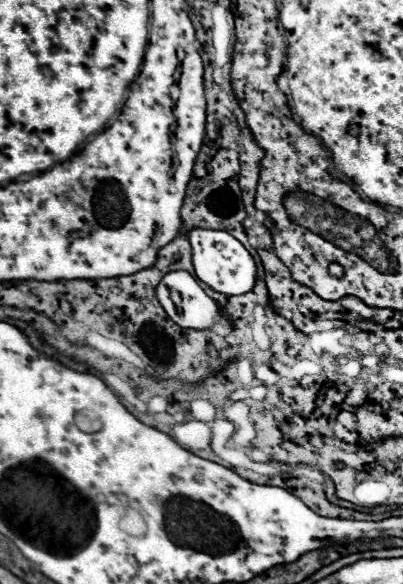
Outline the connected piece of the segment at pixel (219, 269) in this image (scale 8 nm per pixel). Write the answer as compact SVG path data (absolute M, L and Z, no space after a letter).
M192 229L189 231L192 247L192 263L196 277L224 293L246 293L256 283L256 261L246 251L246 247L232 237L228 231L210 229Z

